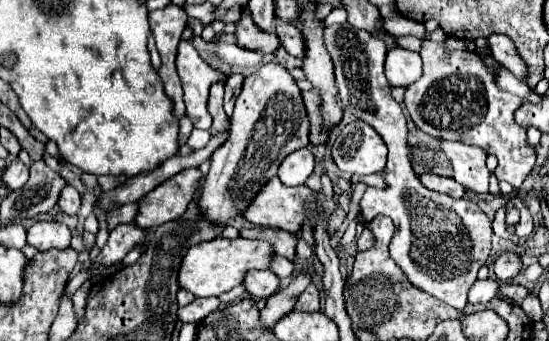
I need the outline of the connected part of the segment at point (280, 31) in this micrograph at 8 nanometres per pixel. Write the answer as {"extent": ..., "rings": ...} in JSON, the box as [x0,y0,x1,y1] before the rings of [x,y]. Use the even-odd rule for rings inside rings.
{"extent":[276,19,304,59],"rings":[[[276,19],[276,35],[280,39],[280,47],[286,53],[302,59],[302,53],[304,53],[304,49],[302,49],[302,33],[298,33],[296,25],[290,25],[290,23],[284,23],[284,21]]]}

